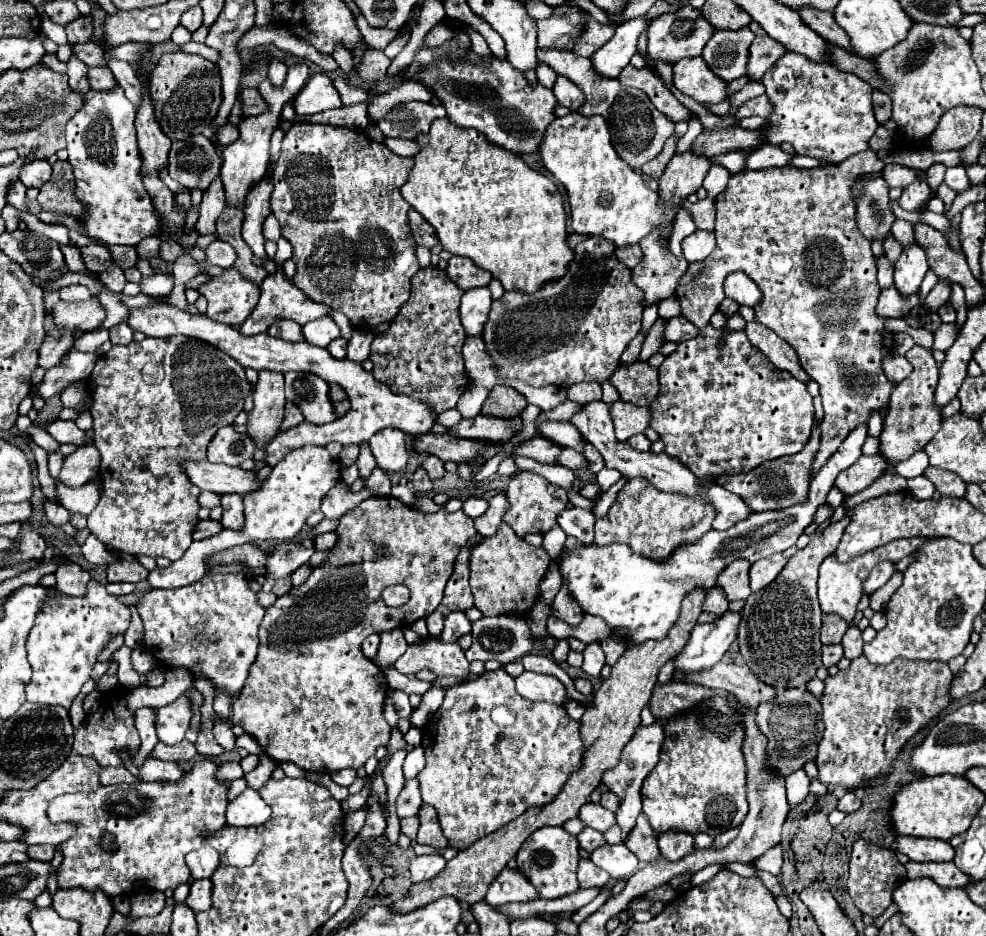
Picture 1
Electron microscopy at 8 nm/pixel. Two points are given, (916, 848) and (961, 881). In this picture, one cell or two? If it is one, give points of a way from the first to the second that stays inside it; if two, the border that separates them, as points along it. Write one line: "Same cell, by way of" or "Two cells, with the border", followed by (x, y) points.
Two cells, with the border (911, 860), (918, 862), (954, 862)

